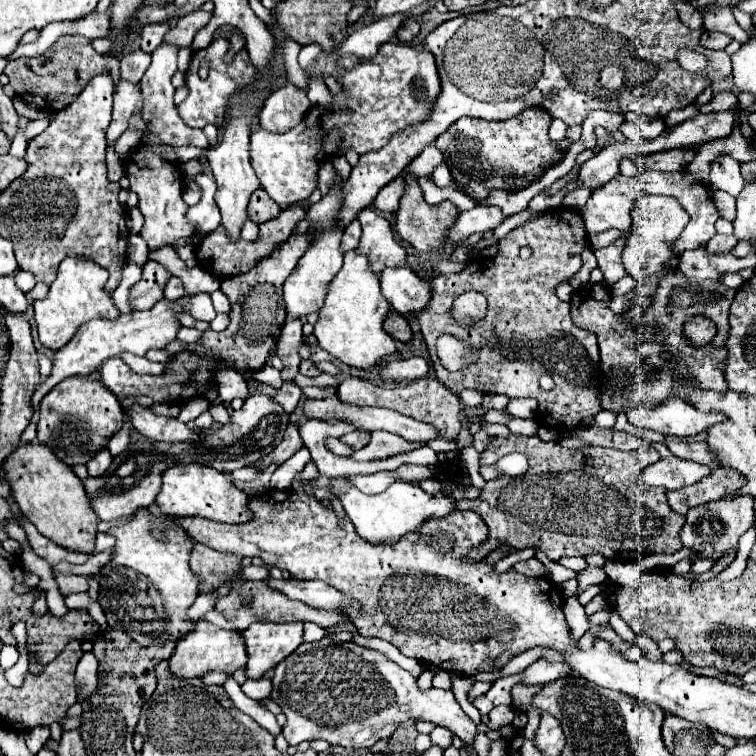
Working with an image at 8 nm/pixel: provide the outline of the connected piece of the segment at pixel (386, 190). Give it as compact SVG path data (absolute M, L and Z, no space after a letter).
M396 177L386 187L382 187L382 199L374 199L374 207L384 213L396 213L402 189L404 189L404 181L402 177Z

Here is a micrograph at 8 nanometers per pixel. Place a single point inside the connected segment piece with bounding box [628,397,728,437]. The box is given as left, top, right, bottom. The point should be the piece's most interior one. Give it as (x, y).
(675, 417)

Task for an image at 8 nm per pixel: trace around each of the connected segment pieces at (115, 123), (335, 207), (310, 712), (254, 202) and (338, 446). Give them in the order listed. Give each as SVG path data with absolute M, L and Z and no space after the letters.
M120 77L116 91L114 91L114 111L112 111L112 123L108 127L106 139L108 143L114 143L126 129L128 129L128 117L144 107L142 91L138 83L130 83Z
M334 171L334 183L330 185L328 193L308 209L308 219L310 227L308 231L312 233L312 241L306 249L306 253L300 257L294 273L284 281L284 301L286 301L286 311L288 317L300 317L314 313L322 307L324 303L324 293L328 281L340 271L342 267L342 251L340 251L340 239L344 229L340 227L340 209L344 201L344 179L340 177L338 171Z
M328 637L316 643L302 643L292 655L288 655L284 661L280 661L280 665L276 665L270 697L282 707L288 719L282 729L286 741L288 737L332 737L336 739L332 743L340 743L340 737L354 737L354 749L360 749L370 747L374 741L392 735L398 723L414 717L422 717L426 721L432 721L434 725L450 729L468 745L472 745L476 735L476 725L460 709L452 691L434 687L422 691L416 683L416 677L412 677L412 673L390 661L384 653L360 647L356 643L336 643Z
M256 189L248 203L248 217L254 223L258 223L258 221L268 221L268 217L276 217L276 213L280 213L276 201L272 201L268 193L264 193L264 189Z
M326 437L324 445L326 445L326 449L328 449L328 451L332 451L334 455L350 455L350 453L352 453L352 449L350 449L348 445L340 443L340 441L338 441L338 439L334 439L334 437Z

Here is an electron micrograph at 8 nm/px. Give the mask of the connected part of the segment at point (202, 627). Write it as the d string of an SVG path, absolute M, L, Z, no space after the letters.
M198 621L196 629L182 637L170 657L170 671L176 677L200 677L208 671L222 671L232 675L236 669L244 667L248 661L248 653L244 647L244 637L240 631L218 629L208 621Z

